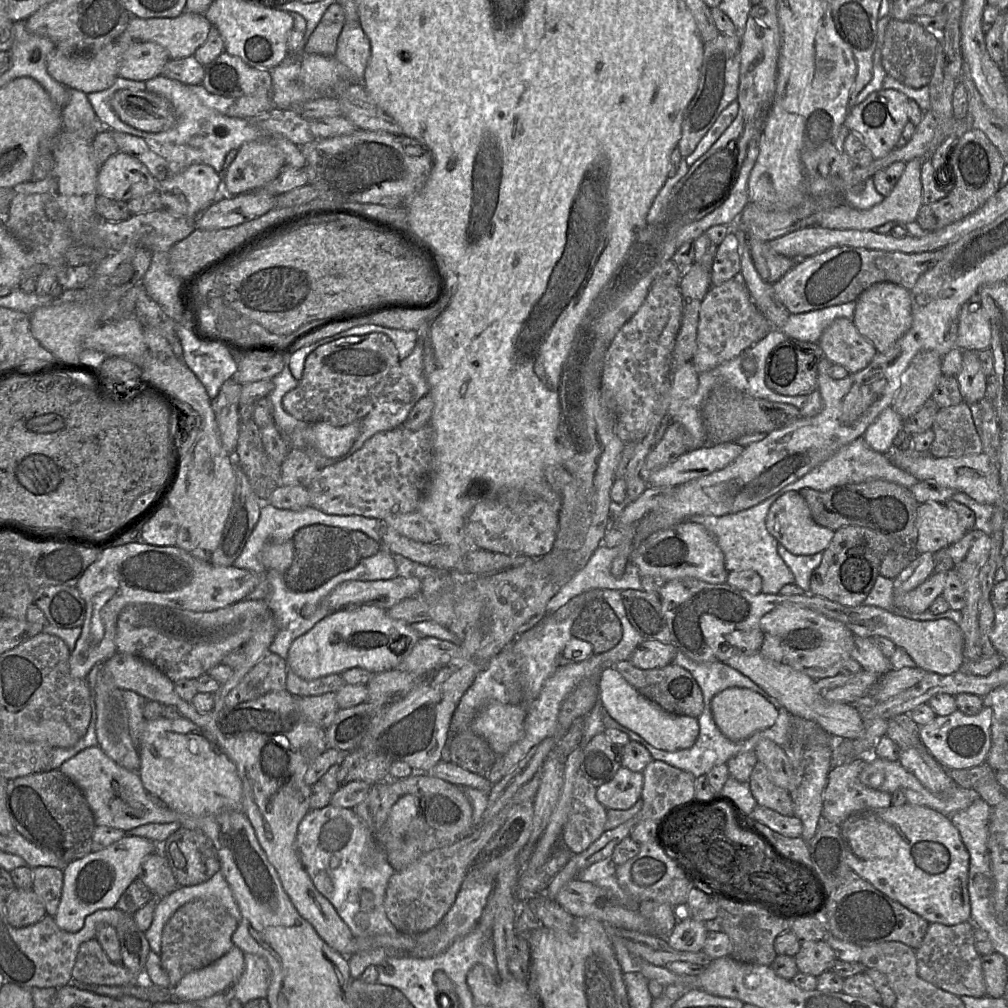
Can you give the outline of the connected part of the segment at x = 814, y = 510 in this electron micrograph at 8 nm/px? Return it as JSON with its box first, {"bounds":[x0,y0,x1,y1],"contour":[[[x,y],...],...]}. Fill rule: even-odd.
{"bounds":[798,479,919,580],"contour":[[[872,479],[837,485],[826,491],[802,488],[798,492],[805,499],[817,524],[832,531],[844,526],[861,526],[880,534],[883,553],[879,575],[894,580],[918,556],[915,521],[919,503],[907,487],[884,479]]]}

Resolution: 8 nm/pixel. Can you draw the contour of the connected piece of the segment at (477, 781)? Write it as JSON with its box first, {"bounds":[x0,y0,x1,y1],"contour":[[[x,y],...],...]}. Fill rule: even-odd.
{"bounds":[426,760,491,795],"contour":[[[440,760],[426,773],[460,787],[475,788],[486,795],[491,788],[485,775],[471,772],[449,761]]]}

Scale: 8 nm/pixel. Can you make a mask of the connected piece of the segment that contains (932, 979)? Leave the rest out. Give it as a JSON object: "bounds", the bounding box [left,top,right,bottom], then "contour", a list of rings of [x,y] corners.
{"bounds":[915,921,986,997],"contour":[[[971,921],[947,926],[930,923],[920,946],[915,950],[919,976],[932,985],[958,997],[986,995],[981,955],[975,949]]]}

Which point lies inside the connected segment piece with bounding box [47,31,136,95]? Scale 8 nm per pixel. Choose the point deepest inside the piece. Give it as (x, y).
(90, 73)

